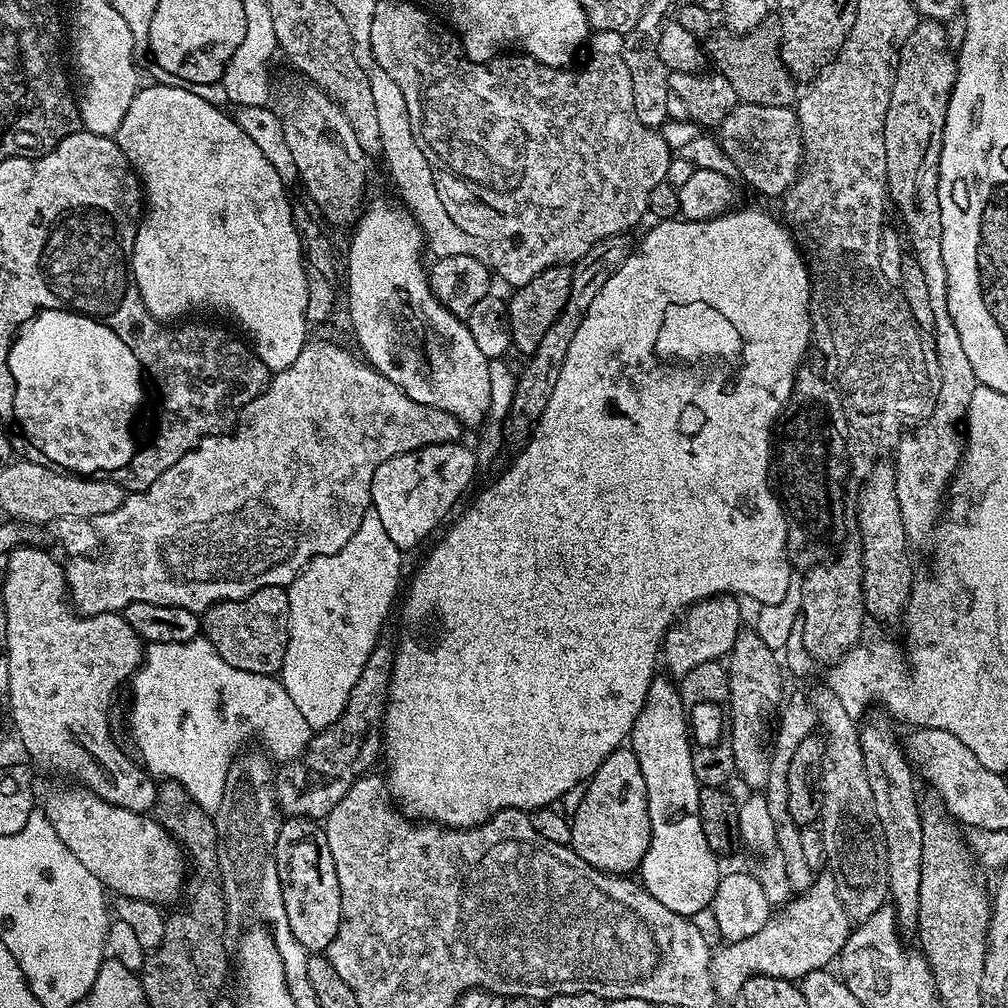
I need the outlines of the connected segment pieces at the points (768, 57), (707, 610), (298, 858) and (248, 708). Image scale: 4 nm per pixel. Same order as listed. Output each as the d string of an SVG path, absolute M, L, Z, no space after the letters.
M769 18L754 30L743 34L717 31L711 37L710 43L711 59L712 56L716 59L715 67L726 78L726 82L734 86L734 94L739 103L783 108L792 108L795 105L798 99L798 84L782 62L780 26L775 19Z
M725 594L714 596L711 600L700 600L686 609L680 619L664 633L662 660L663 663L668 663L673 677L683 676L694 670L694 666L702 666L702 662L723 661L727 657L742 631L740 604L737 597Z
M287 817L278 830L275 857L290 931L308 953L327 953L342 922L342 890L338 890L338 870L334 870L334 854L330 854L323 827L314 820Z
M197 638L190 642L147 645L143 661L140 667L137 668L136 675L130 681L130 689L132 691L130 715L132 738L136 740L137 746L142 750L143 767L153 777L159 778L161 781L177 780L190 794L190 798L194 798L194 802L198 806L202 806L202 810L209 814L215 814L218 806L222 804L222 794L224 793L226 778L232 761L237 753L241 751L240 746L246 743L251 736L257 736L265 744L263 747L270 753L273 761L287 762L301 756L308 749L308 744L314 735L313 728L308 725L306 718L302 718L298 706L294 706L294 701L290 698L290 694L286 694L284 683L279 678L267 676L266 674L250 674L250 670L238 670L234 666L230 666L230 662L226 662L226 658L222 658L222 654L218 654L218 650L214 650L212 643L203 638Z

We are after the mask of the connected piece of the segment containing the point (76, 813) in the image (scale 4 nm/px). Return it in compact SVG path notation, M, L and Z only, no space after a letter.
M83 786L71 787L65 792L50 793L42 809L53 824L58 838L65 843L70 854L74 854L76 862L86 866L86 870L90 870L90 874L94 874L94 878L98 878L109 893L116 892L117 897L145 900L161 906L167 906L171 900L179 901L186 887L186 853L172 839L172 835L151 815L114 806Z

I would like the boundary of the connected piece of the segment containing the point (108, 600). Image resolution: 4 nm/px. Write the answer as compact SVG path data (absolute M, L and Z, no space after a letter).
M305 344L294 366L275 373L269 379L267 388L258 394L258 398L254 398L242 409L242 415L235 425L236 432L207 436L197 448L178 458L178 462L174 462L174 466L163 472L147 490L125 495L122 506L118 506L118 510L110 510L110 514L93 516L92 524L96 527L101 545L105 549L108 547L108 557L105 560L96 560L97 558L77 556L67 561L66 592L75 611L82 616L97 616L103 612L120 614L126 606L130 606L130 602L154 602L158 606L182 606L182 610L203 614L211 604L223 600L241 600L254 594L254 590L262 590L262 586L273 584L279 588L285 587L308 567L314 557L334 554L342 550L342 546L346 546L350 538L354 538L358 526L362 526L364 516L372 506L374 470L378 470L378 466L382 466L386 458L394 458L403 452L413 452L426 446L454 444L461 439L462 425L458 418L446 414L446 410L414 402L414 398L398 390L394 382L390 382L353 352L347 352L336 344Z

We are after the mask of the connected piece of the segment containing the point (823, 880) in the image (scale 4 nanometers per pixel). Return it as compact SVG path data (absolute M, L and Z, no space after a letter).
M817 875L814 880L814 887L810 891L803 893L804 904L792 902L783 909L784 912L773 915L758 930L758 934L750 934L750 938L742 938L725 943L724 949L718 951L712 957L712 985L717 997L721 1001L736 1000L740 991L746 986L746 982L755 976L773 976L783 980L799 981L803 976L810 972L819 972L829 967L828 963L835 961L840 955L842 946L848 940L850 931L850 917L845 912L842 902L838 898L838 890L833 882L831 875Z

